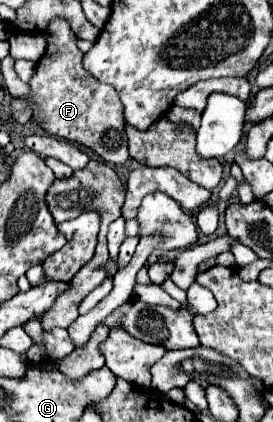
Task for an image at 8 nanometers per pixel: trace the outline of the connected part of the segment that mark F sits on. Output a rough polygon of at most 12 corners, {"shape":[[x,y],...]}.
{"shape":[[51,19],[29,83],[45,131],[107,163],[129,151],[119,93]]}

